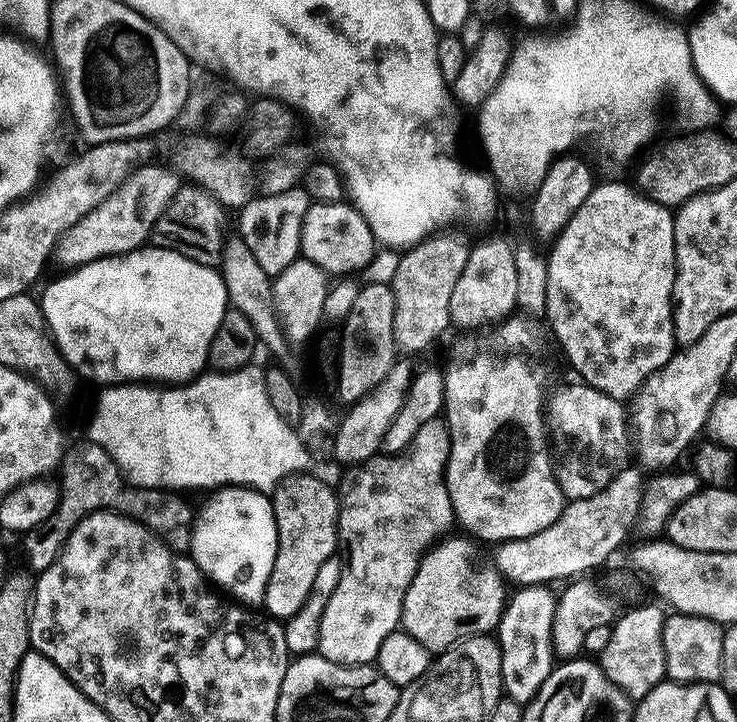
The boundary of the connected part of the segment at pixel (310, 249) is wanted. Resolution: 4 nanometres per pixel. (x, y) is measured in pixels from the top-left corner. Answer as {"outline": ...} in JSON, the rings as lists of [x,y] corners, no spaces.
{"outline":[[[309,203],[300,235],[303,259],[314,262],[321,270],[336,277],[343,272],[362,271],[375,258],[376,248],[378,249],[376,236],[364,221],[364,216],[351,203]]]}

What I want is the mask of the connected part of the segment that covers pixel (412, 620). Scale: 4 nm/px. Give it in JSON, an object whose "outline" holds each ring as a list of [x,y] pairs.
{"outline":[[[447,540],[437,543],[420,560],[400,611],[403,631],[409,632],[429,654],[446,652],[470,636],[491,633],[500,623],[506,605],[505,585],[495,571],[472,564],[467,552],[469,541]]]}

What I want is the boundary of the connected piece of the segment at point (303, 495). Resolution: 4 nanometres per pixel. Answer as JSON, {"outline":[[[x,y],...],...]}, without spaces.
{"outline":[[[308,475],[287,476],[274,489],[274,507],[279,517],[278,547],[274,570],[270,574],[268,592],[264,596],[262,608],[269,617],[277,616],[277,621],[280,622],[298,614],[302,602],[306,602],[306,594],[310,594],[314,586],[318,566],[322,566],[326,558],[334,555],[334,549],[338,544],[337,493],[332,493],[318,477]]]}

